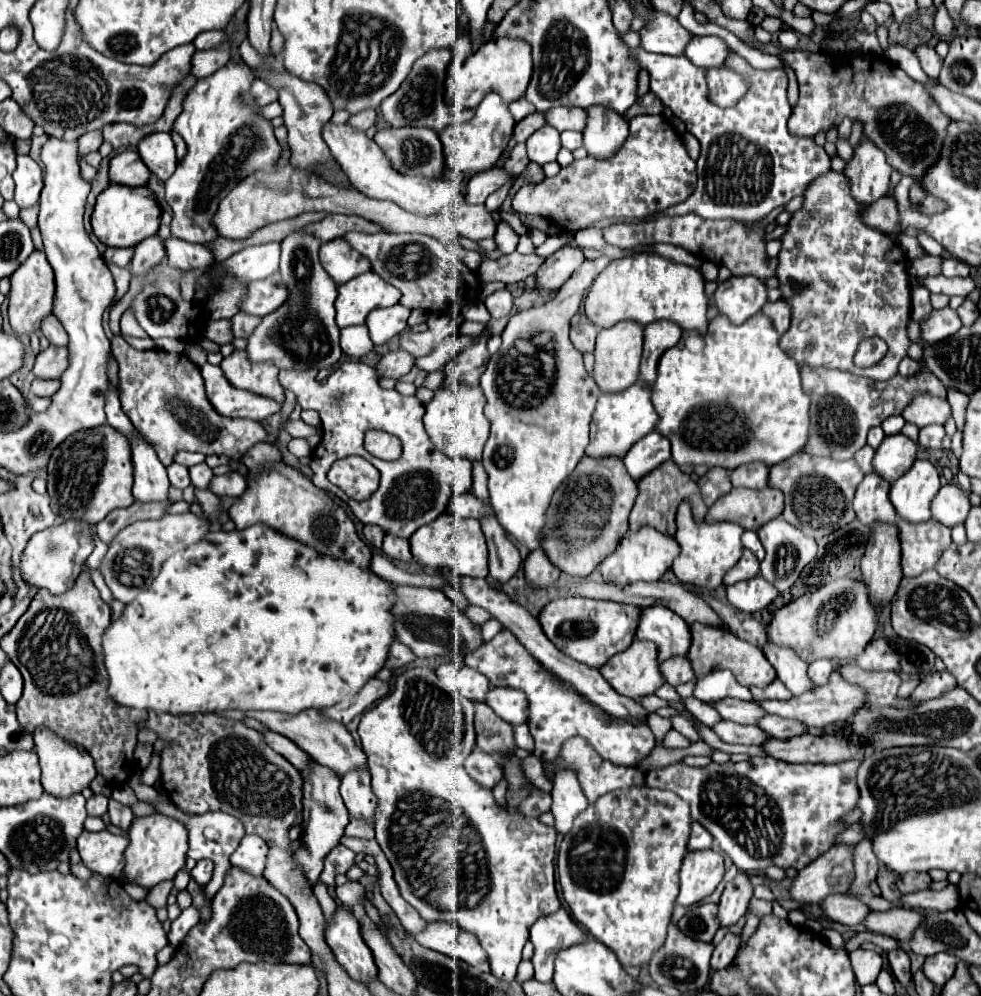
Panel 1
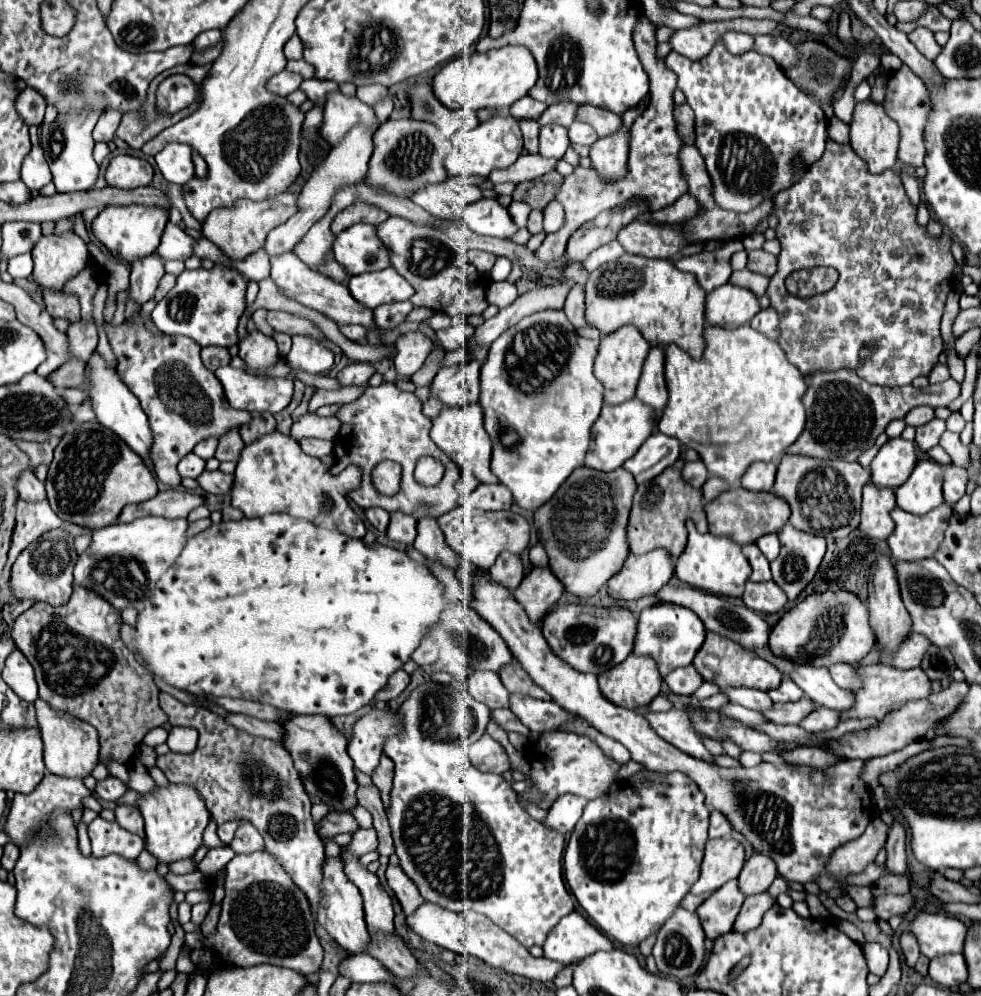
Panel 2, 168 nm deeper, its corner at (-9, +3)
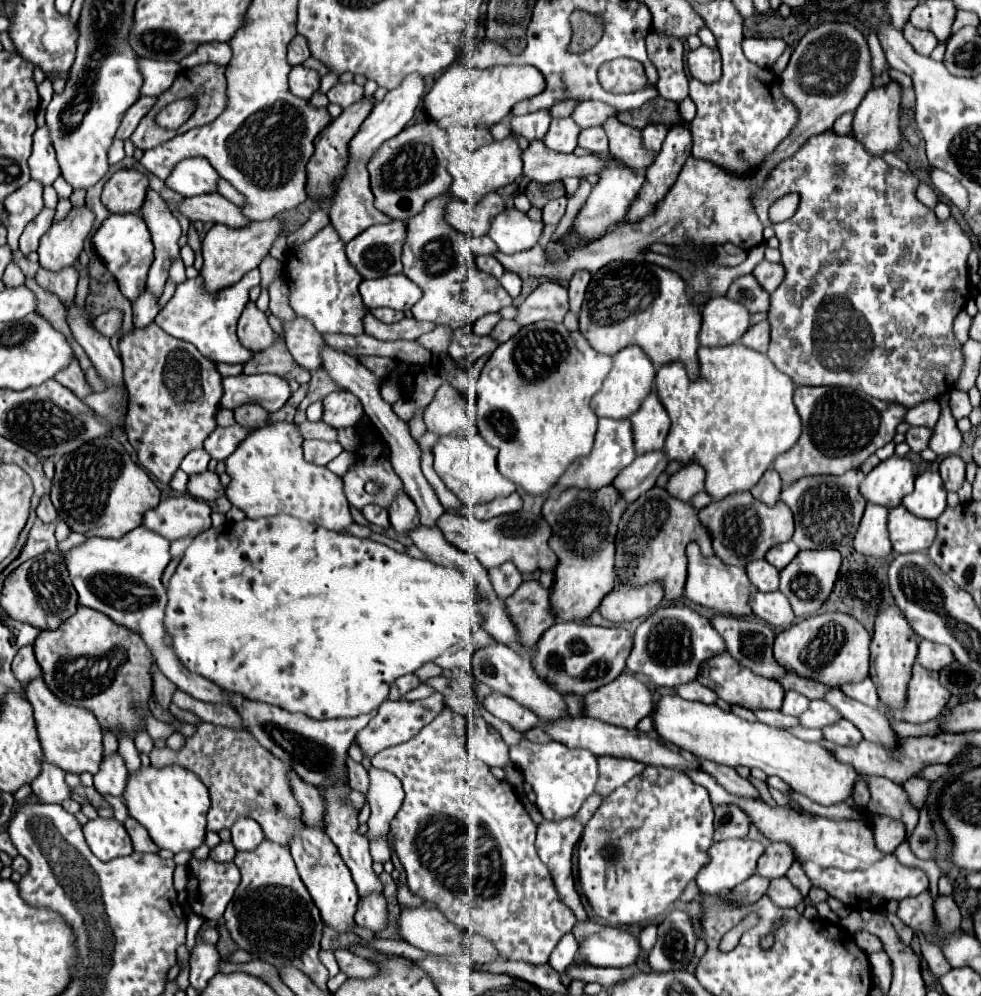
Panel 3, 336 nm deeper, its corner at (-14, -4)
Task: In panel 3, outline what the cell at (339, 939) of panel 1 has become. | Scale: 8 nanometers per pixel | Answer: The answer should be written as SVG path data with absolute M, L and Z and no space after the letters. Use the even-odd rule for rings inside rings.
M302 823L304 827L300 827L290 843L290 853L296 861L298 873L306 885L306 889L310 891L316 907L322 913L324 923L328 923L332 929L346 933L350 931L350 925L354 923L354 913L356 913L356 905L358 905L358 891L356 891L356 883L352 883L352 875L348 871L348 867L344 867L344 861L340 859L340 853L336 851L336 845L328 839L328 835L324 833L322 827L310 827L308 823Z

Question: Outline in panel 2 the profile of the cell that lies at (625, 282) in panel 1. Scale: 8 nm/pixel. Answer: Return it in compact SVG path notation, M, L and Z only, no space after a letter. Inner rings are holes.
M625 254L619 260L591 272L585 286L585 316L591 326L609 334L625 324L633 324L653 346L679 344L693 358L701 358L705 350L705 298L697 276L681 272L671 260L645 258Z

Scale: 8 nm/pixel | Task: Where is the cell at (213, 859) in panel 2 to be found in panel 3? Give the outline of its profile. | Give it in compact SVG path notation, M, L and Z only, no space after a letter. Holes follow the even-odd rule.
M222 841L222 843L218 843L214 849L210 849L210 857L212 857L212 859L218 859L220 863L222 863L222 861L232 861L234 855L236 855L236 849L234 849L232 841Z

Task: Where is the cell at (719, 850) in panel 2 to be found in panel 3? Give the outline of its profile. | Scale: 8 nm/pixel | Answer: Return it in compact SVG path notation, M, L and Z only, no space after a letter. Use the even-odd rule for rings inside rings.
M726 839L712 843L708 849L710 861L696 875L700 893L716 895L722 889L734 889L756 873L762 853L764 845L752 839Z

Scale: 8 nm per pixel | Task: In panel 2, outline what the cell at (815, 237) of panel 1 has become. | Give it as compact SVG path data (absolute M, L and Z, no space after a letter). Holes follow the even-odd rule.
M831 140L831 144L827 144L827 152L823 154L823 160L819 160L819 164L815 164L815 168L811 168L811 172L807 172L807 176L803 176L803 180L799 180L799 184L795 184L795 188L787 188L787 192L783 192L783 196L775 198L775 214L779 218L777 240L781 242L781 254L779 254L779 268L777 268L775 276L771 278L767 294L769 294L769 300L771 300L773 308L781 316L781 326L779 326L781 328L781 338L779 338L779 344L785 350L787 360L791 364L795 364L805 376L811 374L811 372L817 372L817 370L825 372L825 370L839 370L839 368L855 368L855 370L859 370L859 376L863 380L867 380L871 384L879 384L879 386L905 386L905 384L911 384L921 374L929 376L929 372L935 366L939 354L943 352L943 340L941 340L941 334L939 334L939 322L941 322L941 314L943 314L943 304L945 304L947 292L951 290L951 270L955 266L955 260L953 260L951 250L949 250L951 248L951 238L947 234L943 234L939 240L931 238L925 232L925 228L921 228L915 222L915 212L917 212L917 208L909 202L899 174L895 174L895 172L885 172L883 176L869 174L867 172L867 164L853 152L853 148L849 144L841 146L841 144L835 144L833 140ZM805 266L833 266L839 272L839 280L831 288L831 292L825 292L825 294L819 294L819 296L813 296L813 298L807 298L807 300L795 298L795 296L791 296L787 292L785 278L789 276L789 272L801 270ZM871 340L877 342L877 348L875 348L871 360L861 364L859 362L859 350Z

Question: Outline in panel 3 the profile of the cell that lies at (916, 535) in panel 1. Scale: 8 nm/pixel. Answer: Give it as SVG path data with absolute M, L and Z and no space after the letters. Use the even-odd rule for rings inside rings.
M898 505L888 513L888 533L896 553L928 551L936 537L936 521L920 519L904 505Z

